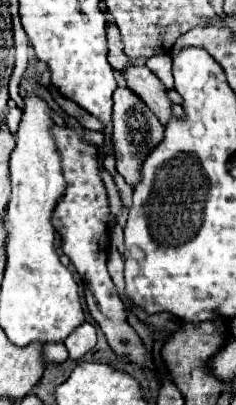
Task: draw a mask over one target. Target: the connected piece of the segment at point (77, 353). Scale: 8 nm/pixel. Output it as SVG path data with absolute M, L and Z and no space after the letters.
M83 323L79 325L67 339L65 339L65 347L69 351L69 359L71 361L79 361L89 349L93 349L97 343L97 335L95 335L95 327L91 323Z

